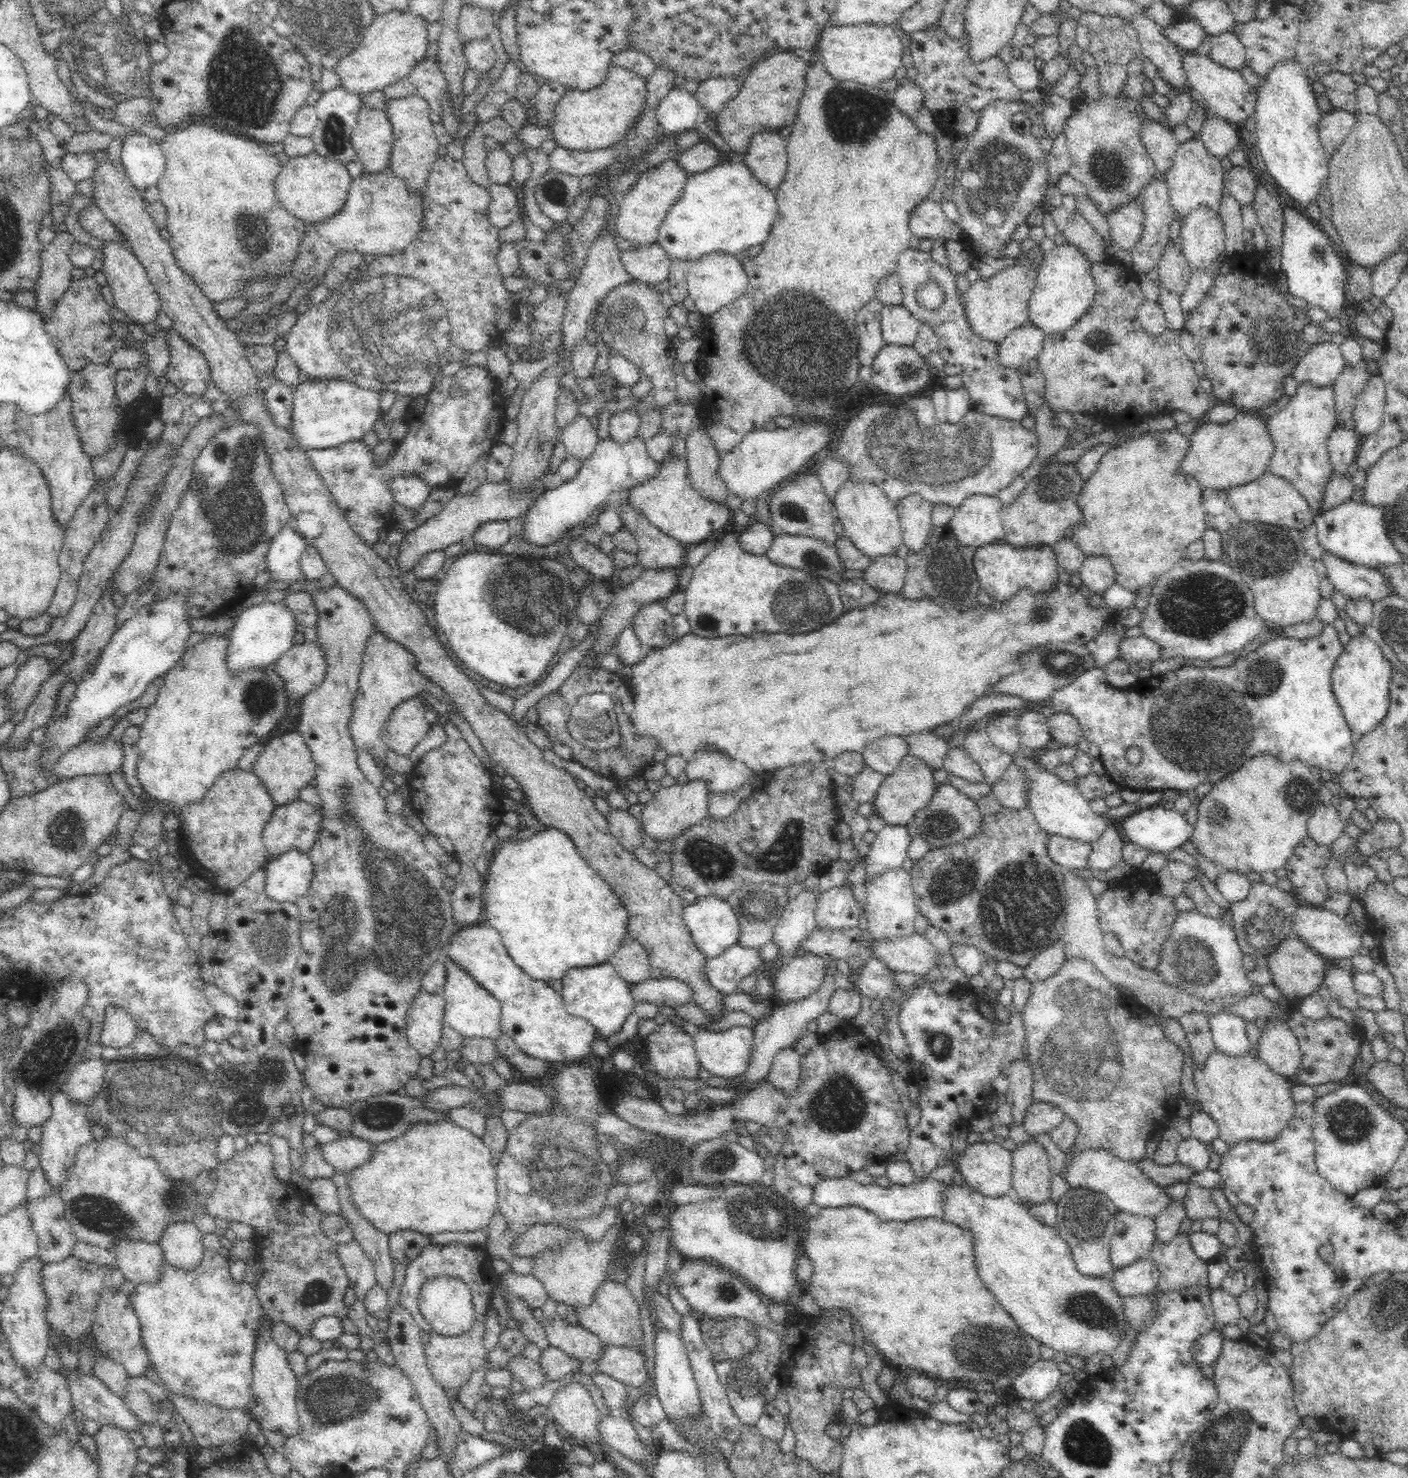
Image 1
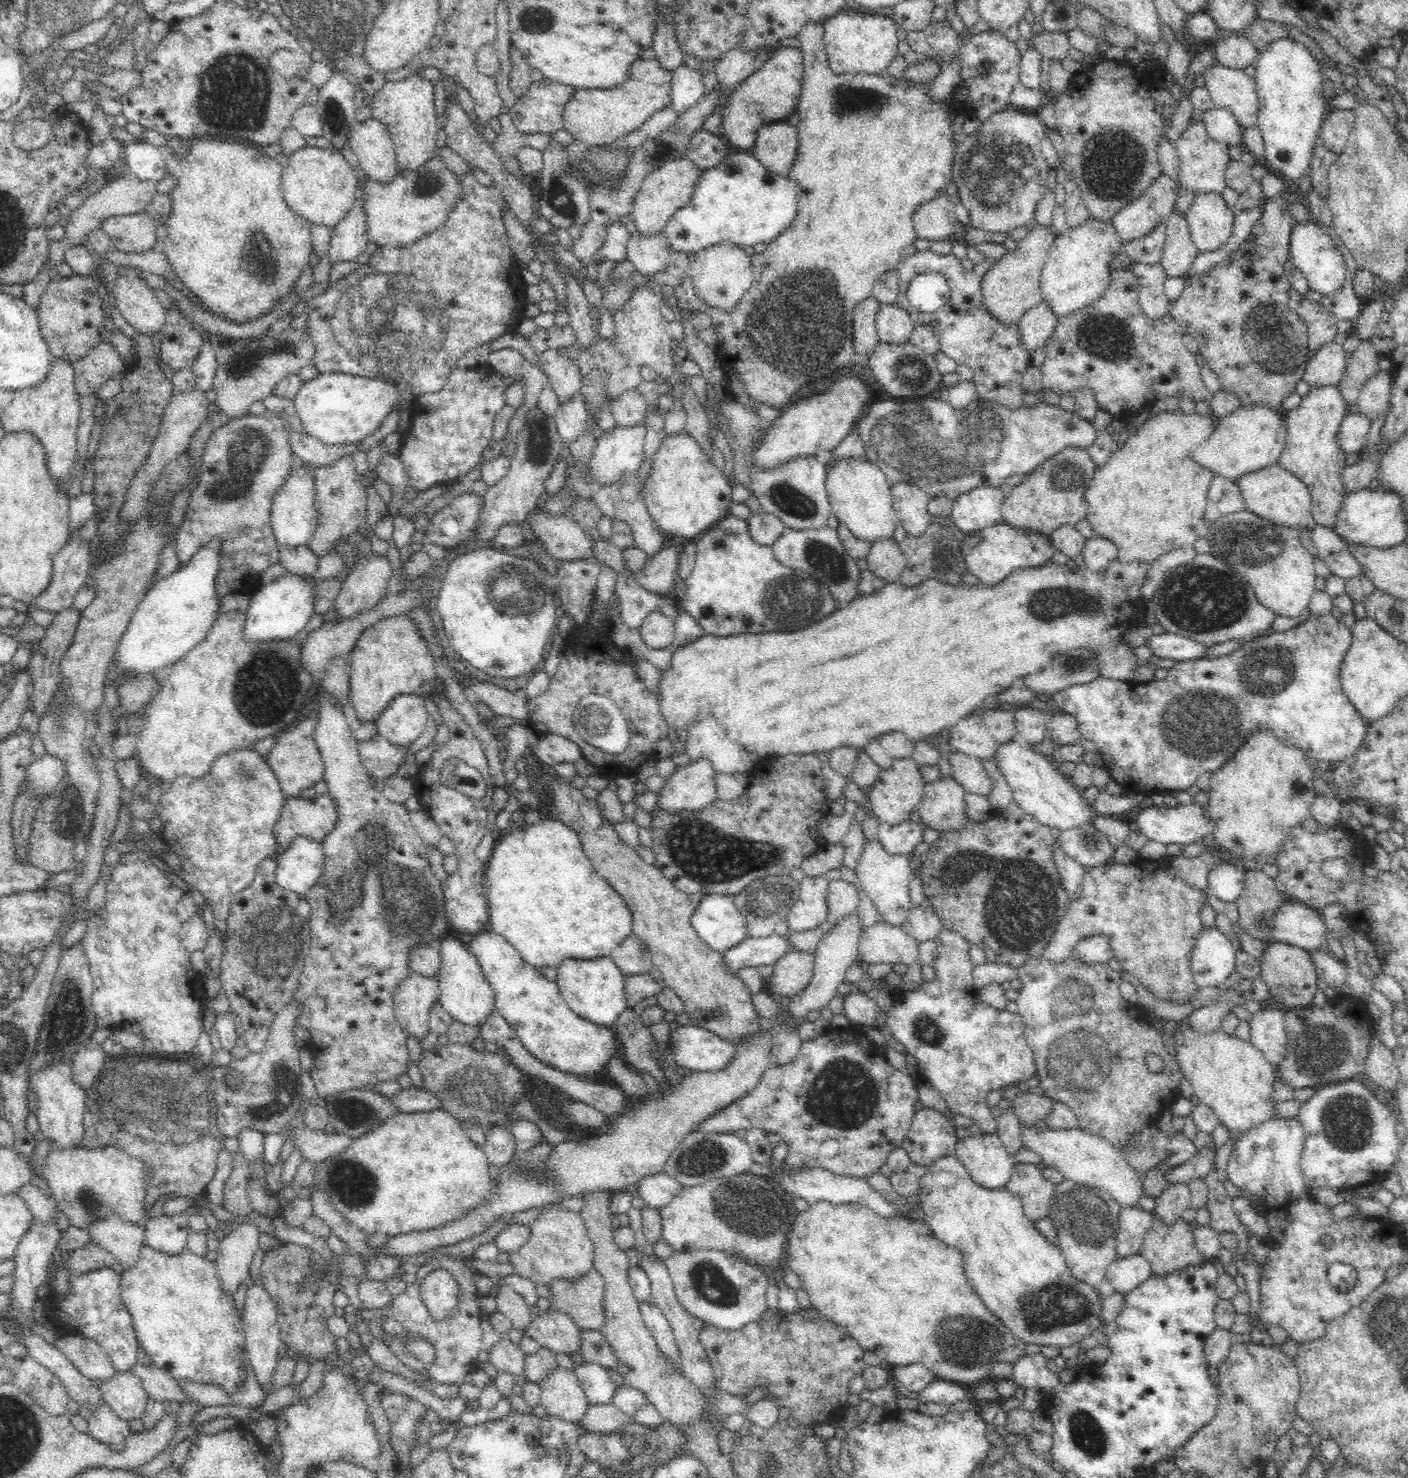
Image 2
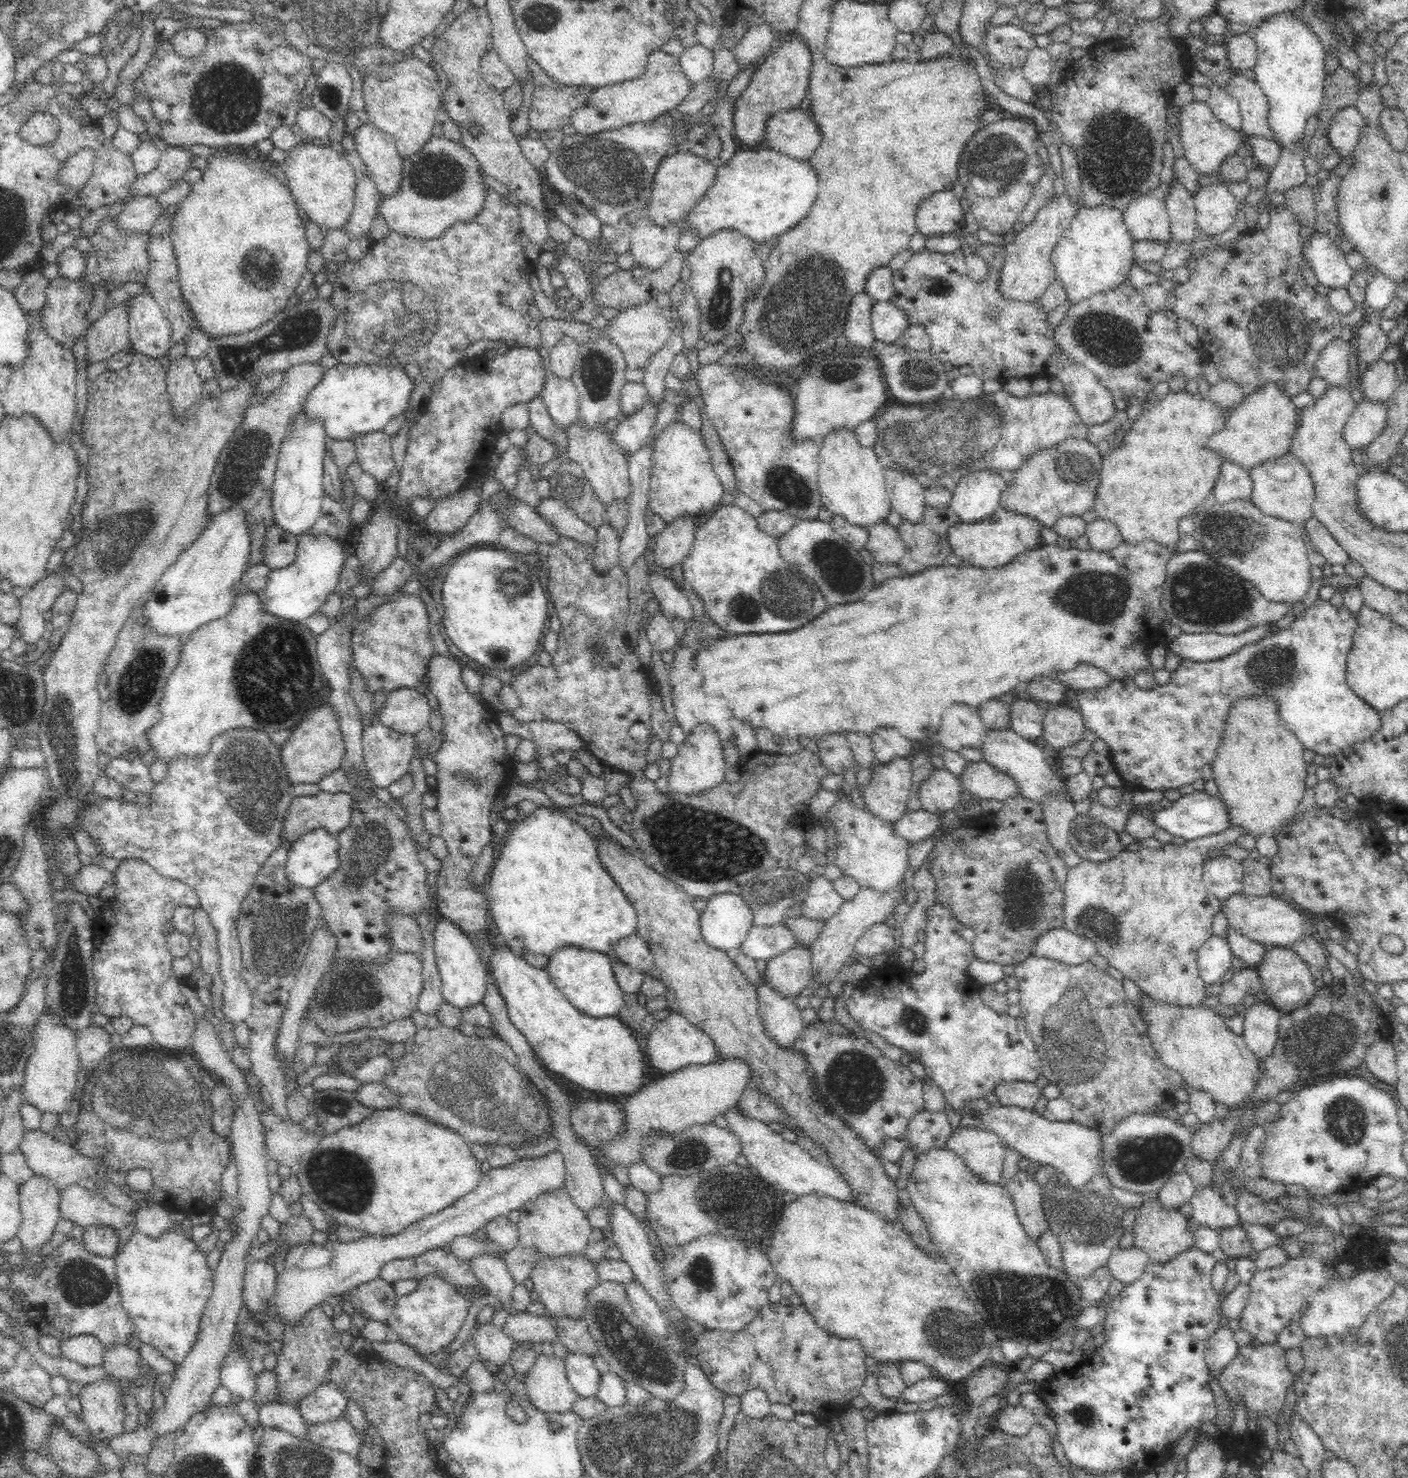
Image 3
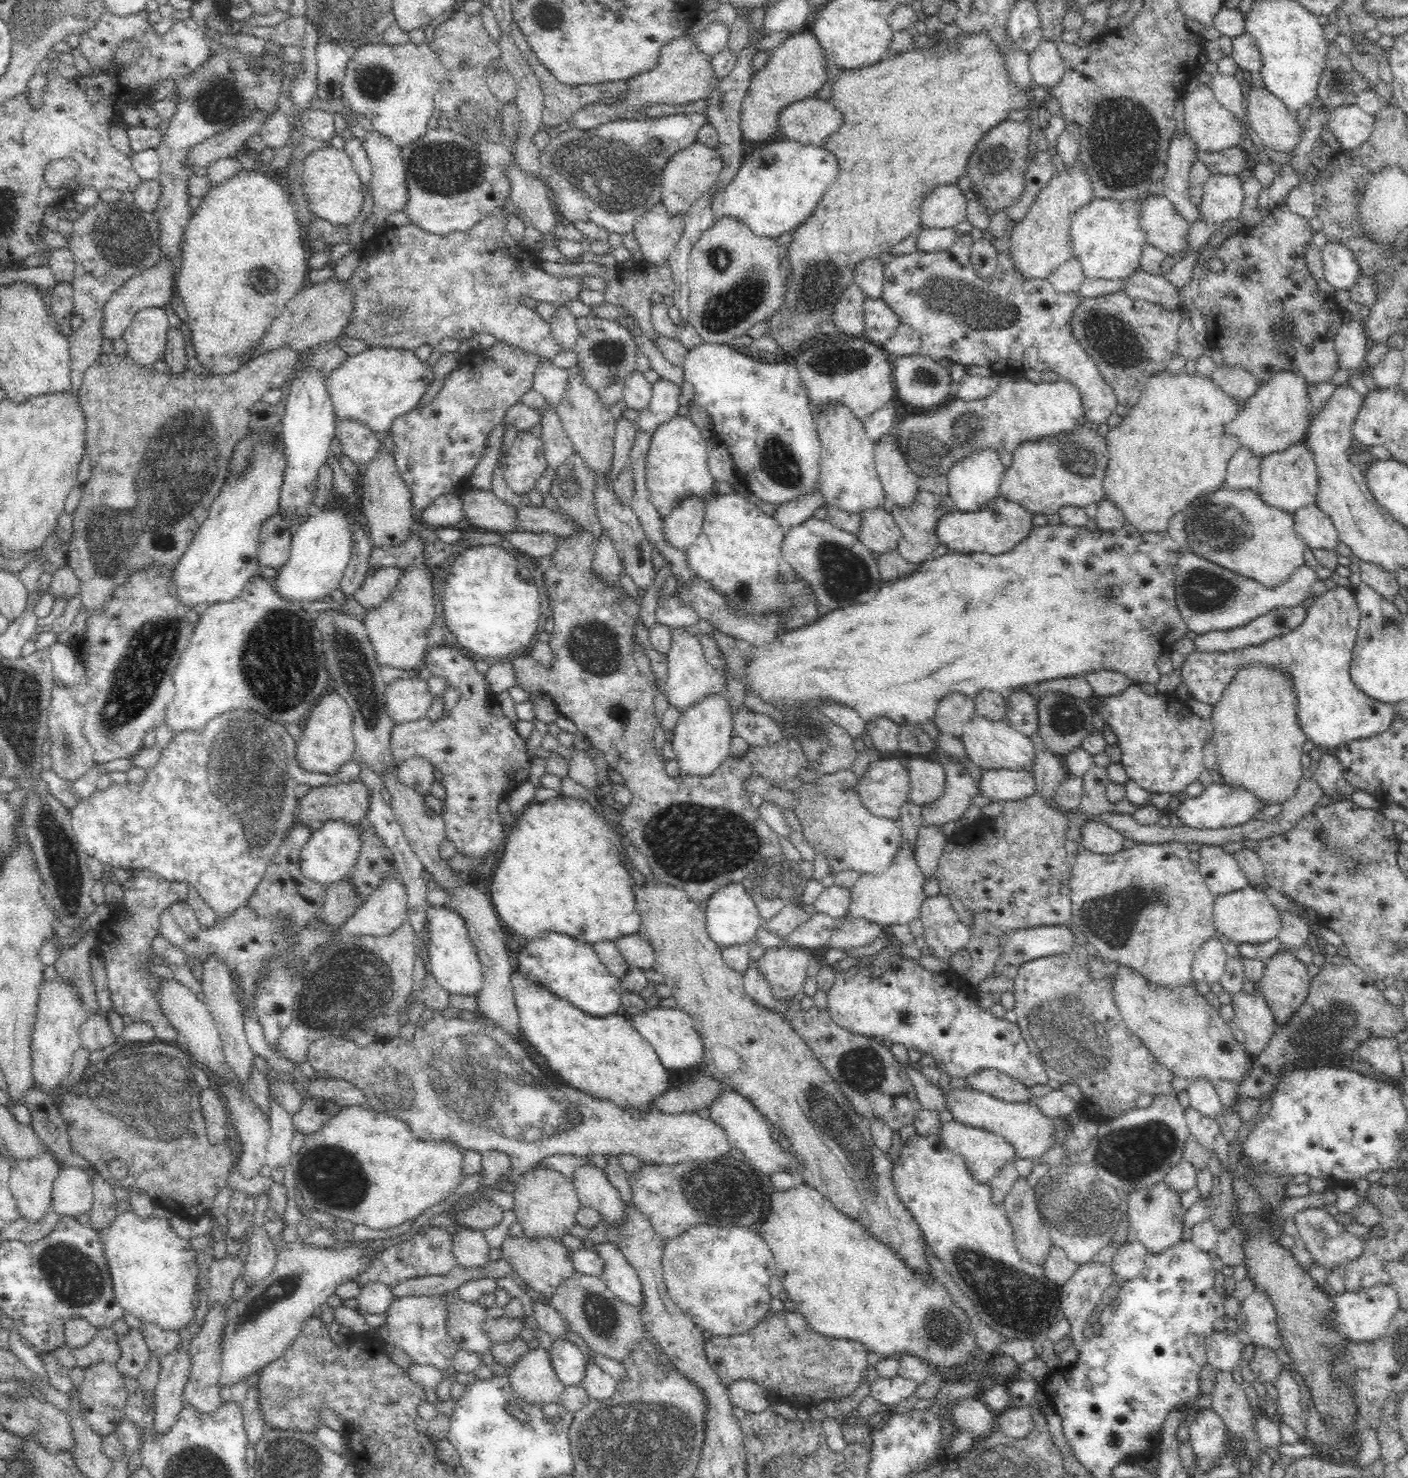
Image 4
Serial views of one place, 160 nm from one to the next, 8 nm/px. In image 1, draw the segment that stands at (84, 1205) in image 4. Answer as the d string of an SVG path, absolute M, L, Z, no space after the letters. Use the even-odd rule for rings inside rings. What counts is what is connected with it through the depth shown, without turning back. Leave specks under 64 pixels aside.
M118 1240L110 1252L116 1257L116 1266L123 1272L125 1280L134 1284L156 1282L165 1258L160 1245L145 1240Z

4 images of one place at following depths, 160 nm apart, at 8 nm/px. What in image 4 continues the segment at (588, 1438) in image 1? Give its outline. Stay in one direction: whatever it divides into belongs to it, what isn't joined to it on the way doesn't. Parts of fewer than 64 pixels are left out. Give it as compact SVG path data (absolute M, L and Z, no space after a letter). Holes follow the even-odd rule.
M541 1346L529 1349L508 1370L514 1393L527 1404L561 1403L561 1395L567 1387L555 1374L547 1349Z

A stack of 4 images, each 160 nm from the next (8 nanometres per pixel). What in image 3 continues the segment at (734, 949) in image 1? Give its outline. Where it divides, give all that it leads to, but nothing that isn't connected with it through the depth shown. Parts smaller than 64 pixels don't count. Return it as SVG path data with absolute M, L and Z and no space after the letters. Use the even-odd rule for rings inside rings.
M782 922L770 927L753 925L739 949L754 961L770 961L798 946L798 939Z

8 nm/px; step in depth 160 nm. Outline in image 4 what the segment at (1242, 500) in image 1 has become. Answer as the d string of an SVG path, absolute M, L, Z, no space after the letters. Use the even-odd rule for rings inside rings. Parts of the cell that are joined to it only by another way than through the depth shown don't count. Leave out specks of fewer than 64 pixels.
M1303 442L1286 448L1286 451L1271 453L1262 460L1257 492L1268 506L1275 506L1292 515L1300 508L1316 504L1318 488L1316 461Z

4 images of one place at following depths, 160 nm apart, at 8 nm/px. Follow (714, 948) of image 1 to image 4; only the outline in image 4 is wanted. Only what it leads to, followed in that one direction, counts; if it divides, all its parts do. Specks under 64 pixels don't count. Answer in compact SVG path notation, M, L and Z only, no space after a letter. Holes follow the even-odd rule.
M741 882L728 884L716 892L707 901L706 908L706 931L710 939L723 951L737 950L745 947L752 941L762 927L762 919L758 908L752 898L746 893L746 889Z

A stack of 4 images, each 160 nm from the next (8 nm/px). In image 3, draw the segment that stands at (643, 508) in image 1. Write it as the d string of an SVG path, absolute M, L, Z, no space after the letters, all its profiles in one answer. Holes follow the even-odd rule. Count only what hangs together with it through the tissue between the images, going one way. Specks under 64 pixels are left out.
M675 421L655 440L650 470L649 507L664 520L674 522L680 516L691 516L700 523L718 507L725 493L714 472L708 448L690 426Z

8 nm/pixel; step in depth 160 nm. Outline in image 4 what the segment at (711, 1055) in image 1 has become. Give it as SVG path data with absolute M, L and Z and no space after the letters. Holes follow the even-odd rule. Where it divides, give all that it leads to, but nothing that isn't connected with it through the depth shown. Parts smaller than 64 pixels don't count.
M647 1007L640 1014L628 1016L628 1021L638 1032L638 1035L656 1050L656 1055L664 1068L684 1070L690 1067L702 1067L704 1061L704 1044L694 1027L692 1017L684 1010L666 1007Z

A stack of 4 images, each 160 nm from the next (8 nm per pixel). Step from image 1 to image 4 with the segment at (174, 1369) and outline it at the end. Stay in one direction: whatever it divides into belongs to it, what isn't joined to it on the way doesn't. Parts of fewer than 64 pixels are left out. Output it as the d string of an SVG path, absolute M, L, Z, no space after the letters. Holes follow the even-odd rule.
M118 1211L116 1218L108 1228L96 1230L100 1237L104 1255L110 1267L114 1300L141 1322L156 1324L164 1330L180 1332L194 1320L194 1312L198 1308L196 1301L196 1286L198 1286L198 1259L196 1251L192 1249L190 1241L178 1236L172 1229L169 1221L164 1218L150 1216L148 1220L142 1220L136 1213L131 1211Z

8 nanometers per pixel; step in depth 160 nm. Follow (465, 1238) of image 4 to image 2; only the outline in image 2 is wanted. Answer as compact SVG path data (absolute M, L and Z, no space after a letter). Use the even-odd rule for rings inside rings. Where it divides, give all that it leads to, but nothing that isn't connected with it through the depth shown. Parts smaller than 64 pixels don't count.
M498 1284L498 1287L499 1291L495 1296L497 1312L502 1313L511 1321L512 1328L524 1330L532 1322L530 1306L511 1286Z

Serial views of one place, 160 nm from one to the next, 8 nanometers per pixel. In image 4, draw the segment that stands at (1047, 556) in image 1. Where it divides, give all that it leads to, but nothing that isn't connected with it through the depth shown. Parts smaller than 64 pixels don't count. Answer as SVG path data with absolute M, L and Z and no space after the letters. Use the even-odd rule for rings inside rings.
M998 496L974 512L960 512L955 508L946 512L936 524L936 534L941 544L947 545L950 552L1005 554L1014 551L1030 534L1033 528L1032 517L1033 515L1020 504Z

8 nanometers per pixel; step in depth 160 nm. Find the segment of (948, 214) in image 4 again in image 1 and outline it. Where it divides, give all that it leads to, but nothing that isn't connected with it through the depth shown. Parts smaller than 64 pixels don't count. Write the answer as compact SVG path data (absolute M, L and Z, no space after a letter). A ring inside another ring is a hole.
M928 197L923 198L910 216L910 230L919 239L964 241L963 228L949 221L944 214L941 203Z

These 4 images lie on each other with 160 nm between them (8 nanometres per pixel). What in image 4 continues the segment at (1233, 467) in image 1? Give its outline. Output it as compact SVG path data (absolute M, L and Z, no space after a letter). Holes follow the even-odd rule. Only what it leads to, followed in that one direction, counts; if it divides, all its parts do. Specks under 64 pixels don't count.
M1280 371L1270 376L1267 381L1260 384L1249 399L1241 403L1238 415L1226 424L1226 433L1236 436L1241 448L1258 457L1283 452L1286 448L1303 442L1312 416L1307 386L1301 372L1295 374Z

